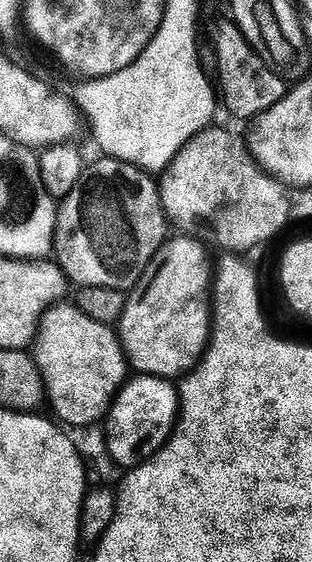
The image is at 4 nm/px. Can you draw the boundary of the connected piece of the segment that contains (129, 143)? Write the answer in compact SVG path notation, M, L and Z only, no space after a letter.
M162 17L161 27L156 35L128 68L84 83L85 87L78 92L79 114L88 118L88 123L92 126L91 138L105 156L120 159L123 163L133 163L142 171L163 173L195 135L213 126L215 119L212 118L216 115L218 95L214 90L213 80L212 83L208 80L208 75L200 64L200 43L196 38L202 29L201 23L202 19Z

